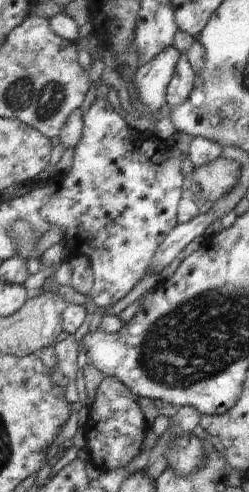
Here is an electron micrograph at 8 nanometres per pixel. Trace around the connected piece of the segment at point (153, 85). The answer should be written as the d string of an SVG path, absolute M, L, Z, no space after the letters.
M170 46L137 70L133 80L136 85L136 94L138 94L138 100L150 112L159 112L160 108L167 104L166 88L172 79L176 62L180 59L181 54L182 52L174 46Z

